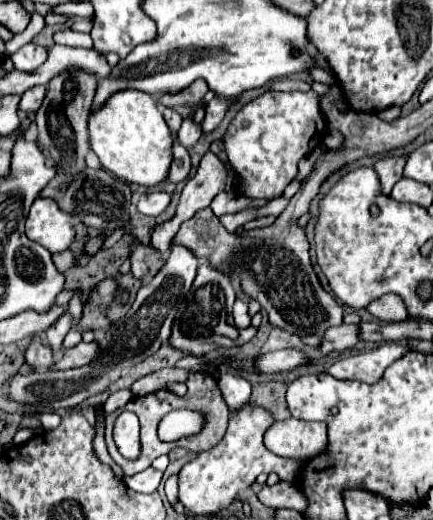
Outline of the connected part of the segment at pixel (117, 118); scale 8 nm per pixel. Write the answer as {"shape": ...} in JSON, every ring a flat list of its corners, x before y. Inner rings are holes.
{"shape":[[141,91,117,93,105,103,105,109,89,117,89,141,101,167,127,183,155,187,167,179,173,161,173,133,169,131,157,103]]}

